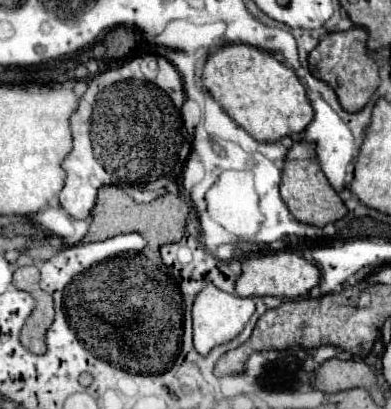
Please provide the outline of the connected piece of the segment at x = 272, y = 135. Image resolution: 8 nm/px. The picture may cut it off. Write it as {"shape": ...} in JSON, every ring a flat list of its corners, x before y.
{"shape":[[230,44,214,52,204,64,202,84,228,116,258,142,276,142,294,132,302,132,314,116,296,72,256,46]]}

